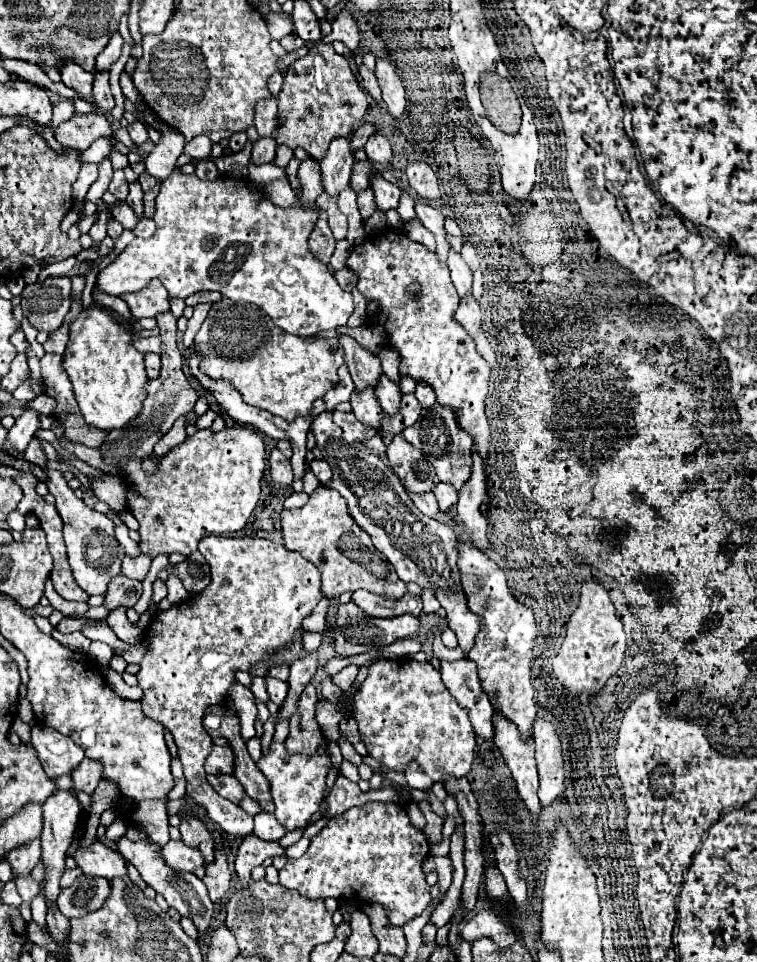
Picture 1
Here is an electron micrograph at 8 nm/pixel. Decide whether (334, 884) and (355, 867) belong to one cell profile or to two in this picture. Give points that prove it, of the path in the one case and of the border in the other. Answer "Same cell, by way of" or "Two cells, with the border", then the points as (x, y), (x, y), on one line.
Same cell, by way of (343, 872)

